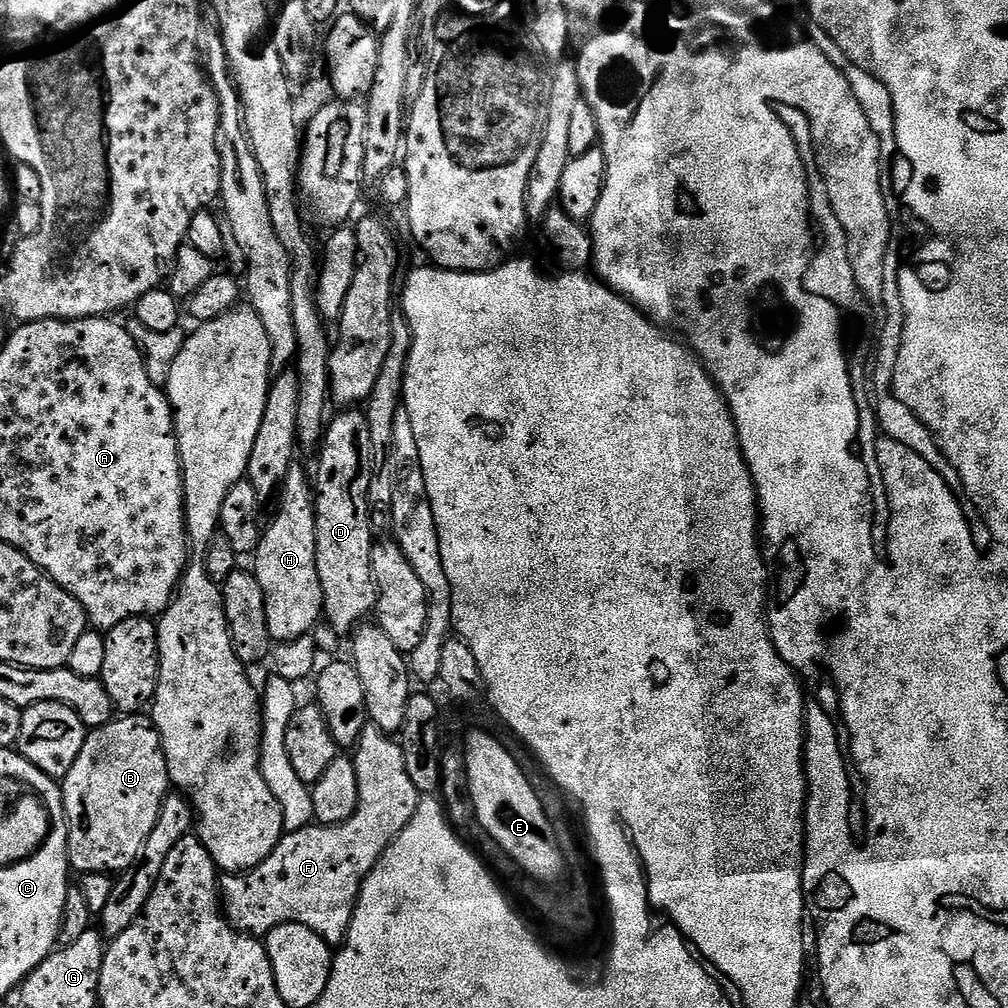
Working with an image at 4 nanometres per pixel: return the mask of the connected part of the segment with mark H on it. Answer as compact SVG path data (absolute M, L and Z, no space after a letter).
M293 466L290 474L286 474L284 487L279 489L278 500L281 500L280 513L264 529L264 537L254 553L254 571L262 586L262 594L266 594L266 626L270 626L273 641L293 640L309 635L316 623L321 623L324 614L324 595L322 582L318 578L316 565L316 501L314 484L300 466Z

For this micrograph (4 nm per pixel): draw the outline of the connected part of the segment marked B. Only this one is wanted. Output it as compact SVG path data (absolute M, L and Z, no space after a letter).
M124 714L84 737L82 754L62 778L68 819L68 862L76 874L119 874L144 848L162 802L170 794L168 767L156 724L148 714Z

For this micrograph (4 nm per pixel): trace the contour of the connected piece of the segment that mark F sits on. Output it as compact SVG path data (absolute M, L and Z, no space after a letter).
M370 722L362 730L352 761L358 774L358 806L354 814L346 818L346 822L285 832L275 850L258 866L248 869L247 872L224 872L221 875L220 898L224 905L224 914L239 932L264 938L277 924L301 924L314 930L314 934L321 936L328 945L343 945L350 930L350 922L354 918L358 894L370 870L374 870L374 866L382 858L384 851L392 845L394 838L398 838L398 834L406 830L422 799L422 794L416 789L414 782L410 782L410 774L406 774L403 743L376 724Z

